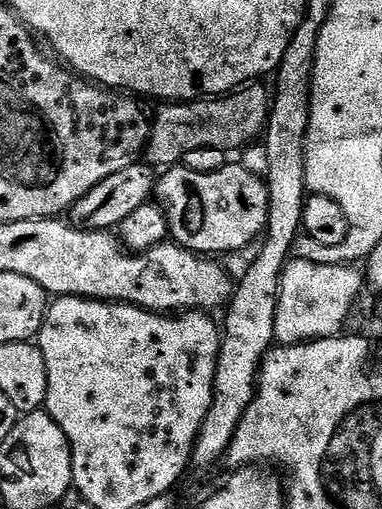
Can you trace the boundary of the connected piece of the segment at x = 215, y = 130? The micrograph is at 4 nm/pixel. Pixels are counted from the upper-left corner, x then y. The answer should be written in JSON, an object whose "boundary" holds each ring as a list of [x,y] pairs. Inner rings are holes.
{"boundary":[[[250,82],[240,90],[234,90],[228,94],[222,94],[220,96],[214,96],[212,98],[189,98],[186,99],[184,102],[169,102],[166,103],[164,106],[158,107],[161,108],[155,115],[152,117],[153,128],[149,132],[149,144],[145,147],[145,151],[143,153],[144,159],[148,161],[148,163],[152,164],[154,169],[157,170],[165,170],[168,169],[170,166],[177,166],[184,161],[184,158],[187,154],[191,154],[191,150],[199,150],[203,146],[215,146],[216,148],[223,148],[226,150],[232,150],[232,148],[241,148],[244,144],[249,144],[252,142],[253,139],[260,137],[265,130],[265,124],[269,121],[269,106],[271,103],[271,92],[268,87],[264,88],[264,83],[261,82]]]}

